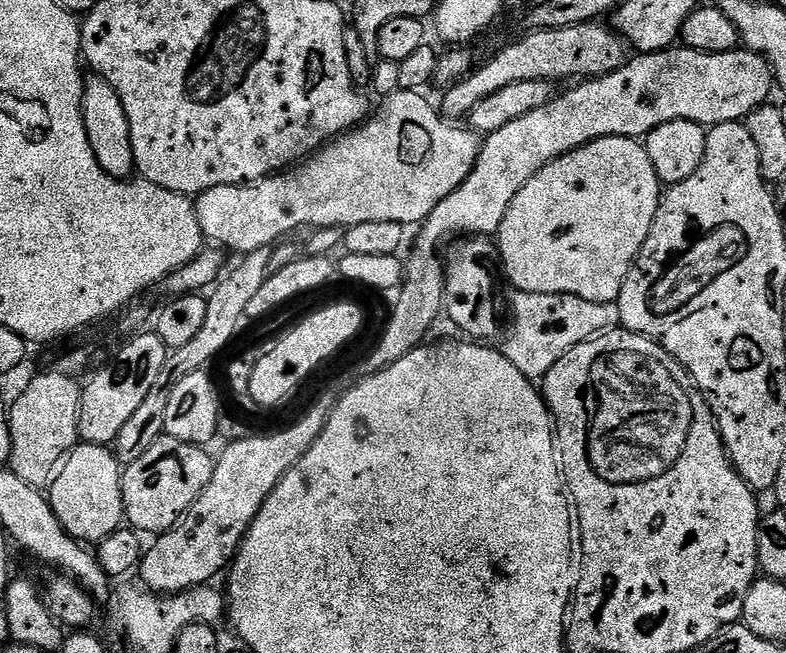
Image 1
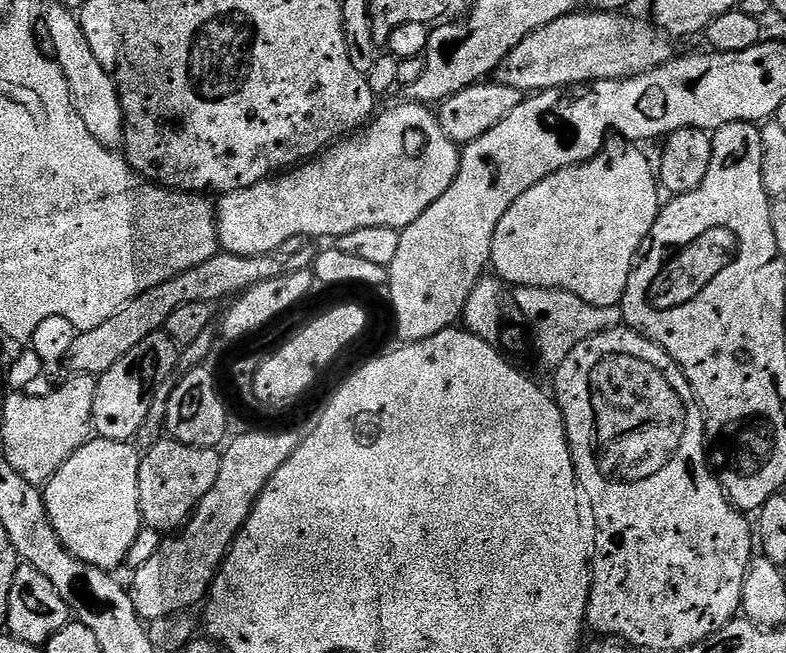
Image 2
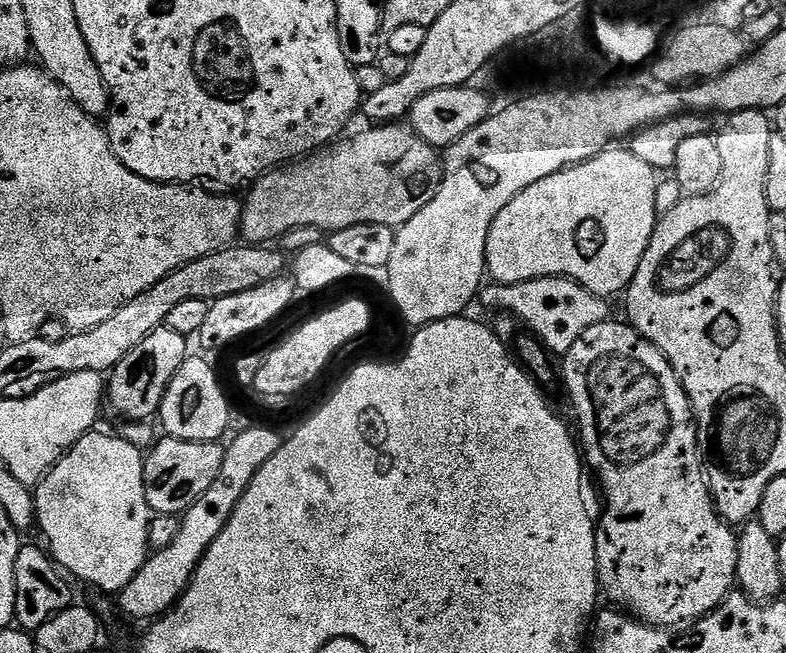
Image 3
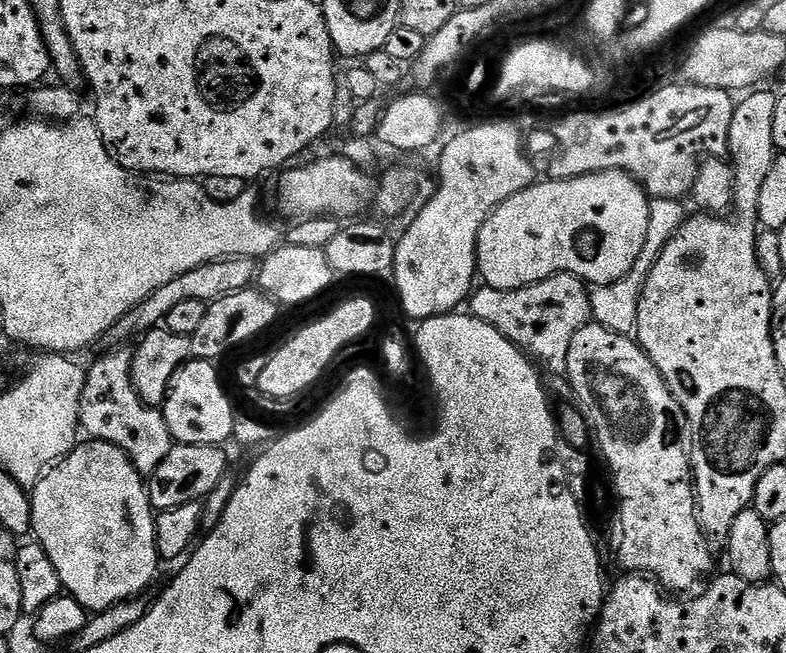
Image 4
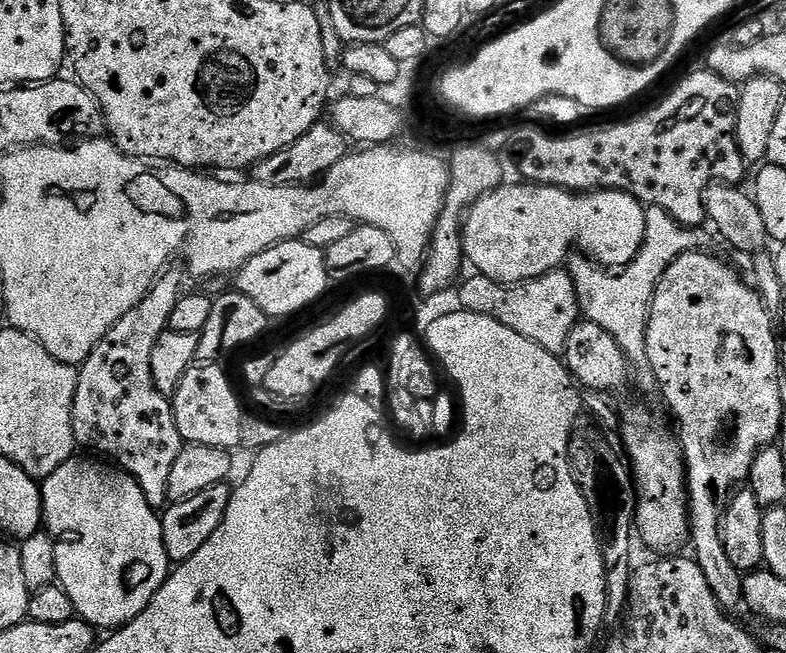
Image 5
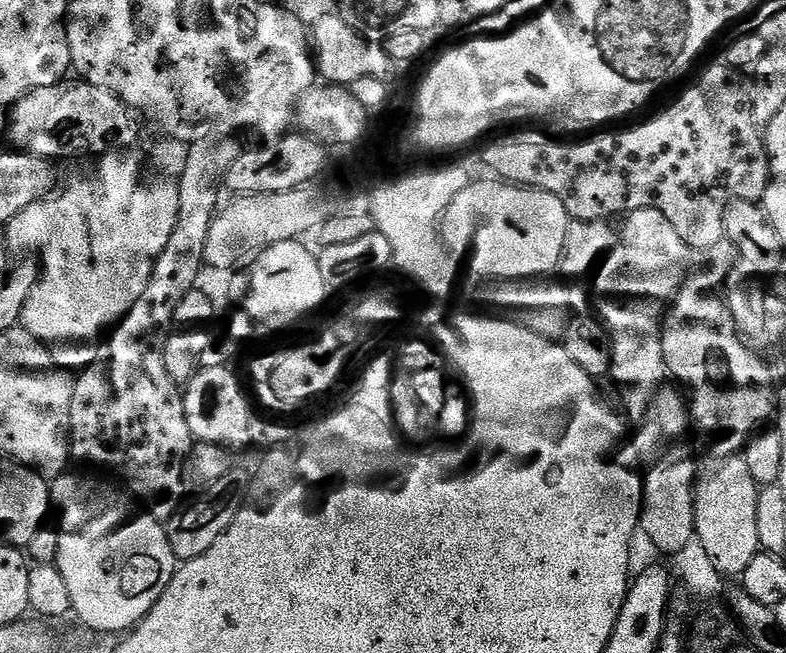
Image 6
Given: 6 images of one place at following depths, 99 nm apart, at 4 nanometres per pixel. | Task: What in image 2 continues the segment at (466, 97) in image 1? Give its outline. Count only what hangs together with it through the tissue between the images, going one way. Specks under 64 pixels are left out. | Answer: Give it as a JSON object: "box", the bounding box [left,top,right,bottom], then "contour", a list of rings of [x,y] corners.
{"box":[502,11,673,94],"contour":[[[584,11],[558,18],[522,38],[502,63],[503,83],[535,94],[546,88],[589,84],[591,80],[625,80],[672,59],[673,41],[647,19],[631,20],[619,12]]]}

